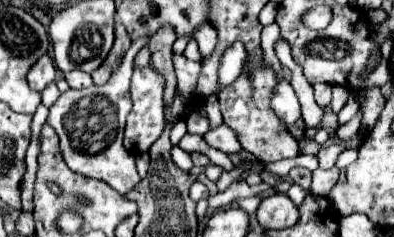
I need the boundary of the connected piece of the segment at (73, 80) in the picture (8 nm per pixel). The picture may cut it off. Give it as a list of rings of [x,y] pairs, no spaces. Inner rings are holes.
[[[77,69],[65,73],[65,79],[67,79],[67,83],[69,83],[71,89],[85,89],[85,87],[91,87],[93,85],[91,75],[85,73],[85,71],[77,71]]]

